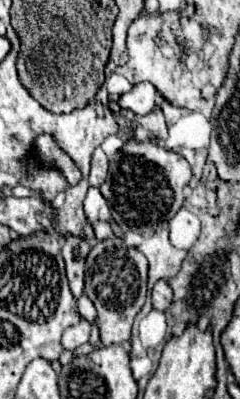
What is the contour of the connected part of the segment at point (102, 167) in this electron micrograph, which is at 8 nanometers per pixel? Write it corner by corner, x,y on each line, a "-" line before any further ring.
95,148
93,158
91,158
91,176
89,176
89,186
99,188
99,186
105,182
105,178
107,178
107,166
109,166
109,162
107,162
105,152
103,152
101,148

